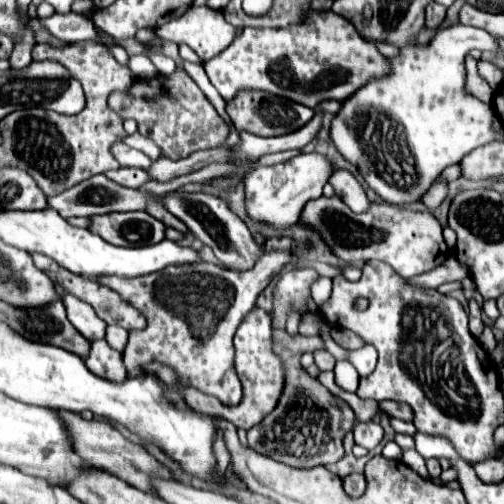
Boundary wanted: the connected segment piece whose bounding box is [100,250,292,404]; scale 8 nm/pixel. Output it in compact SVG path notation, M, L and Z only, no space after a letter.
M278 250L266 252L248 272L234 272L216 264L198 262L168 266L160 272L130 280L116 276L100 278L102 284L118 292L148 320L144 330L130 332L128 346L124 350L128 376L140 376L140 364L158 360L172 366L184 384L212 394L224 404L238 404L243 393L234 370L234 332L244 314L256 306L258 294L290 260L290 250Z

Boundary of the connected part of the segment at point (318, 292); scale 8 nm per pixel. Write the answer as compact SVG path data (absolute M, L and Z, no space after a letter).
M318 278L312 284L312 298L314 298L318 308L320 308L320 304L324 304L324 300L328 300L330 292L332 292L332 280L330 278Z

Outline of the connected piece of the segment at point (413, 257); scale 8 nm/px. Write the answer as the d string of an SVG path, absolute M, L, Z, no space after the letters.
M320 196L304 206L300 224L318 232L322 240L332 248L334 256L338 256L346 264L380 260L390 264L402 278L428 272L448 258L448 246L442 238L442 226L430 212L412 212L384 202L372 204L364 214L354 214L338 196Z

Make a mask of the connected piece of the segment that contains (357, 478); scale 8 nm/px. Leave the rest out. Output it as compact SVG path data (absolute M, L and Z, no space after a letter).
M350 474L342 482L344 482L344 492L348 496L352 496L352 498L362 496L364 490L366 490L366 478L364 478L364 474Z

